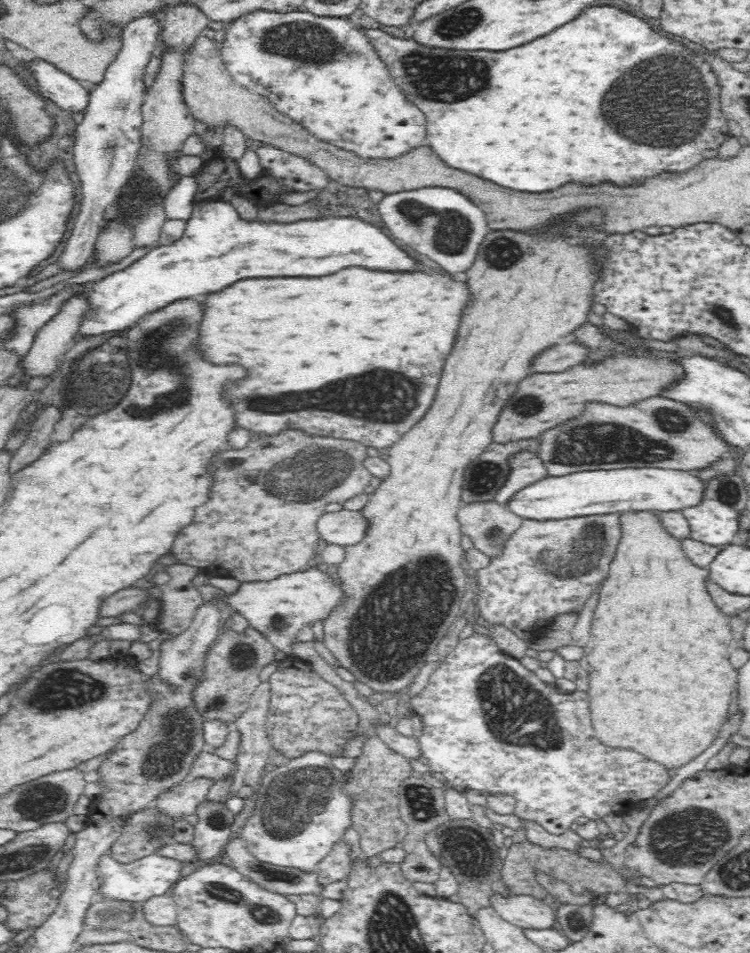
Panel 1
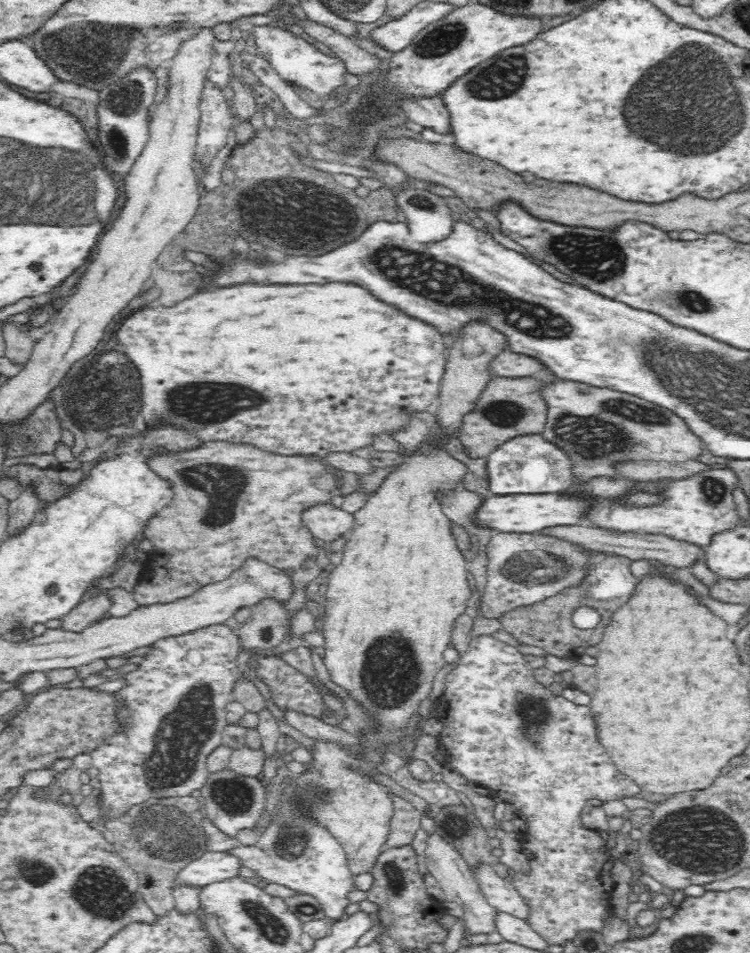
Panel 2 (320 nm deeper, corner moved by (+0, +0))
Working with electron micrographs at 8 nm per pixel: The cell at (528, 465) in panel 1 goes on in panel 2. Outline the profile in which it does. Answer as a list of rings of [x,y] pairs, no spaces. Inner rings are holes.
[[[526,434],[508,440],[498,446],[494,452],[487,456],[487,464],[489,472],[489,491],[490,494],[506,497],[510,494],[550,494],[551,492],[564,492],[568,488],[572,488],[576,482],[570,482],[571,466],[569,458],[551,442],[546,442],[541,434]]]

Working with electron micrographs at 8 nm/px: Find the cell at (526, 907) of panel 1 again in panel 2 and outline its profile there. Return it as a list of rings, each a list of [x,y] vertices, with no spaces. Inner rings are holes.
[[[480,864],[473,870],[484,897],[496,911],[508,913],[526,921],[530,914],[530,905],[520,895],[512,881],[501,877],[488,864]]]

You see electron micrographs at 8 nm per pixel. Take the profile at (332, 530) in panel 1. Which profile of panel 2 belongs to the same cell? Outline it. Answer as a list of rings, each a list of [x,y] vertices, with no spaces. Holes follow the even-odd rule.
[[[332,504],[314,506],[302,518],[313,537],[322,539],[327,544],[349,535],[355,522],[353,514]]]

